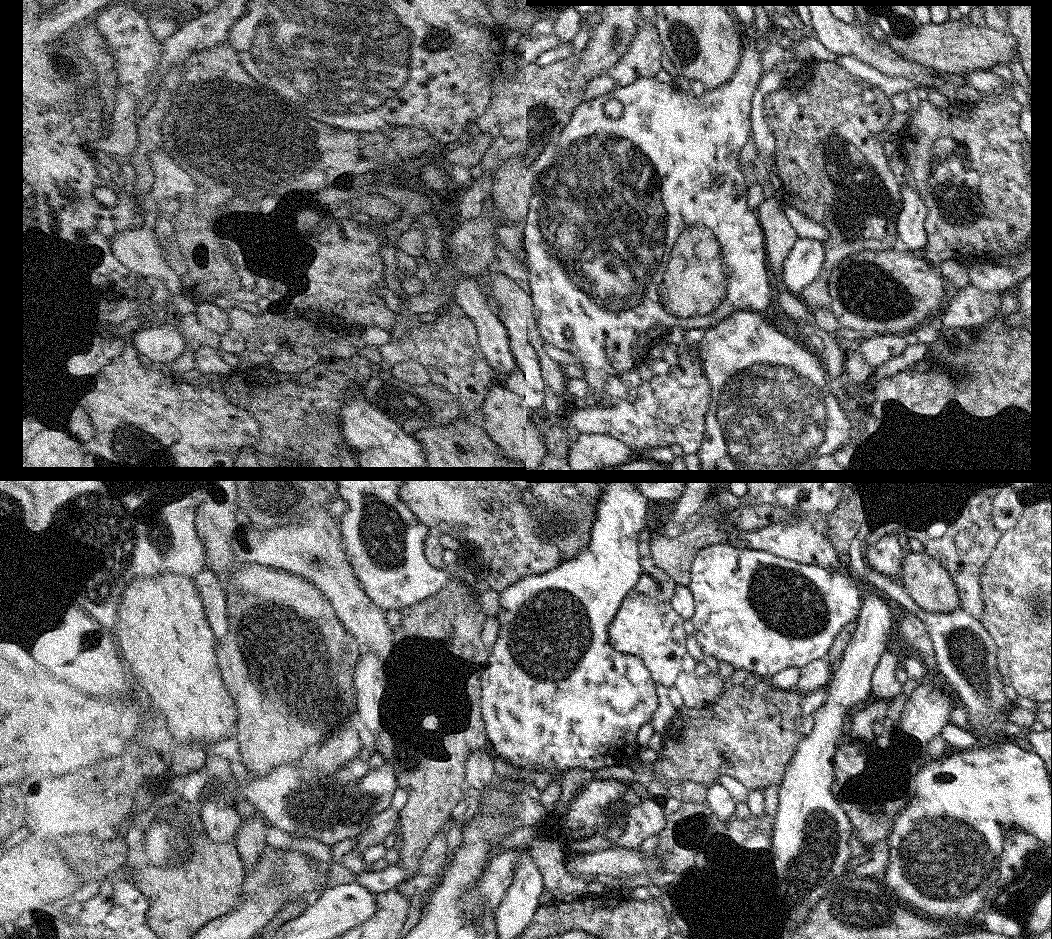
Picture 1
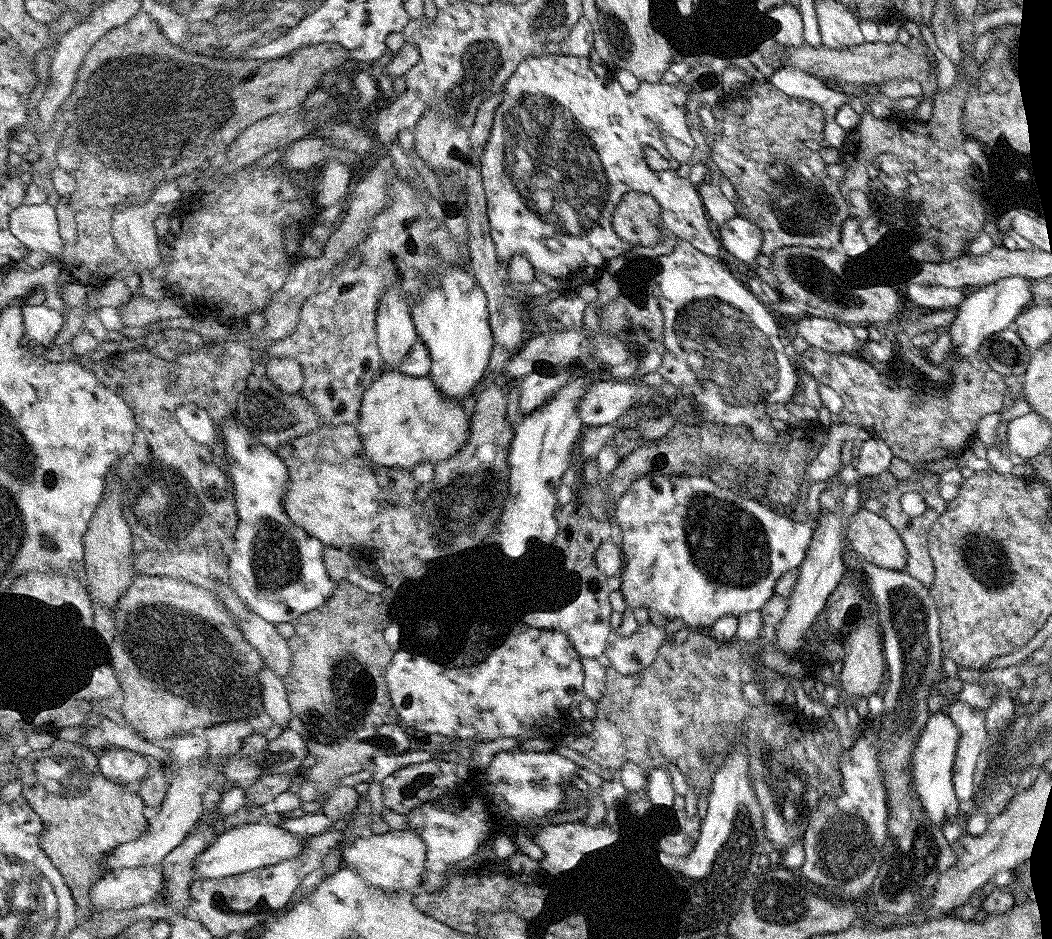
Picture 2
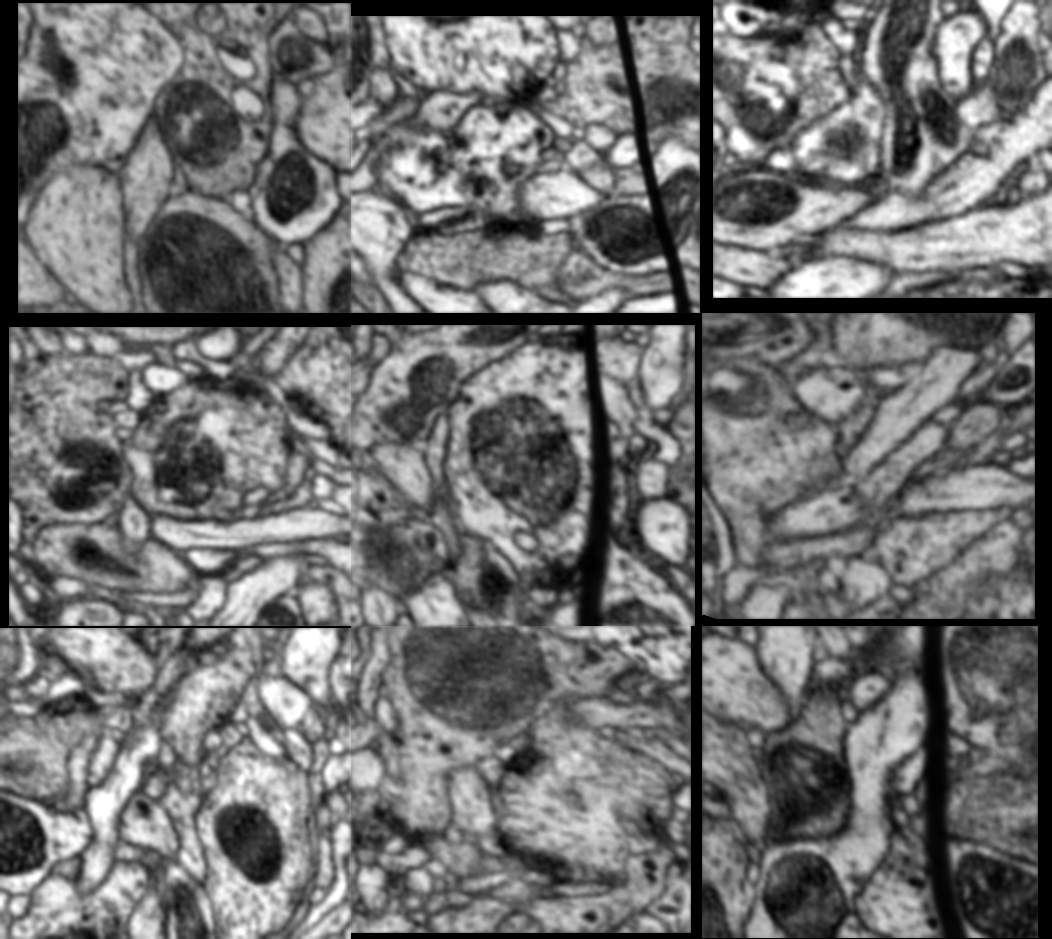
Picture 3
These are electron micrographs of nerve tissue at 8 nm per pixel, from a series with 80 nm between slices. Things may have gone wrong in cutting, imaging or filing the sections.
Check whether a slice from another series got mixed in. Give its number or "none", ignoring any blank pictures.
none

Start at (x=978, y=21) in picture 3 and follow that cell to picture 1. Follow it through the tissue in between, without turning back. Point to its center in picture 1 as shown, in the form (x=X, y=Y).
(x=946, y=848)

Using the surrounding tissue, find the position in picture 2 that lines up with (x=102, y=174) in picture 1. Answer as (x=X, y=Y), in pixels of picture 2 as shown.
(x=11, y=154)

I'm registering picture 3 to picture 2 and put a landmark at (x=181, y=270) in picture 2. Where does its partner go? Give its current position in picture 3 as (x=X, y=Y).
(x=523, y=825)

